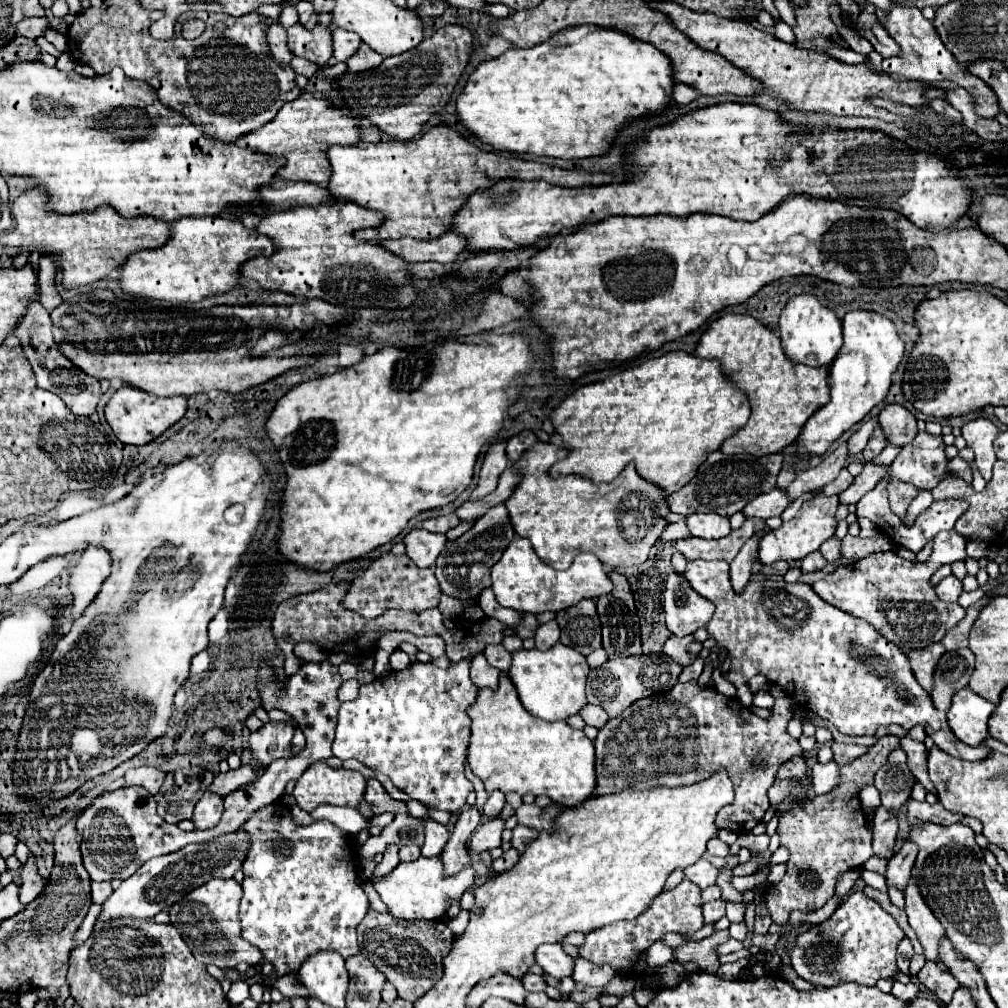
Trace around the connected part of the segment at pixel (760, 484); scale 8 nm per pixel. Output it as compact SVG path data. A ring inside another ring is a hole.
M714 451L700 465L698 473L686 485L686 489L680 489L668 497L668 505L674 513L680 513L684 517L698 511L712 511L722 517L732 517L734 513L742 511L746 503L750 503L754 497L768 493L770 489L776 487L776 477L780 473L782 459L784 459L782 453L752 457L752 455L726 455Z

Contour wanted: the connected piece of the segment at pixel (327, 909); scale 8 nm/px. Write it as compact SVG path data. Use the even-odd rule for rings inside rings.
M280 801L262 807L242 827L252 839L252 847L242 867L242 937L256 945L262 951L264 959L276 969L276 975L272 973L262 981L264 989L272 989L272 983L278 977L298 971L304 959L316 951L338 951L346 959L350 955L356 955L360 951L360 945L356 941L356 927L366 915L368 897L360 889L359 872L354 863L357 862L354 845L348 843L346 837L342 837L340 829L330 821L316 821L306 827L296 825L290 817L290 809L284 807Z

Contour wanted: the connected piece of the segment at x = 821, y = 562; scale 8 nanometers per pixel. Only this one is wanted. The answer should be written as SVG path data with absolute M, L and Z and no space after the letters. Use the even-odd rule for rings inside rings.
M820 551L816 553L810 553L802 563L800 563L800 569L802 573L810 573L810 571L820 571L826 567L826 559L820 555Z

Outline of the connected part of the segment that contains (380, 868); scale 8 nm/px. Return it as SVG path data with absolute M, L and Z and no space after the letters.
M388 845L386 851L384 851L384 861L380 865L376 865L372 877L382 877L382 875L388 875L396 865L400 863L398 859L398 847L396 845Z

